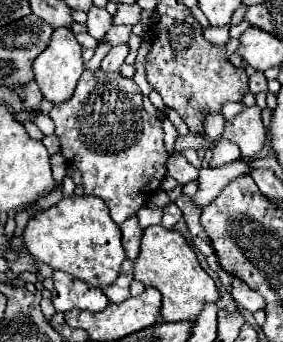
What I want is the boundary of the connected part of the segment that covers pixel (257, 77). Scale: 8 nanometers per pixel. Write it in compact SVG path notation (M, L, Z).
M254 72L250 76L250 92L258 94L258 92L266 92L266 78L262 72Z

